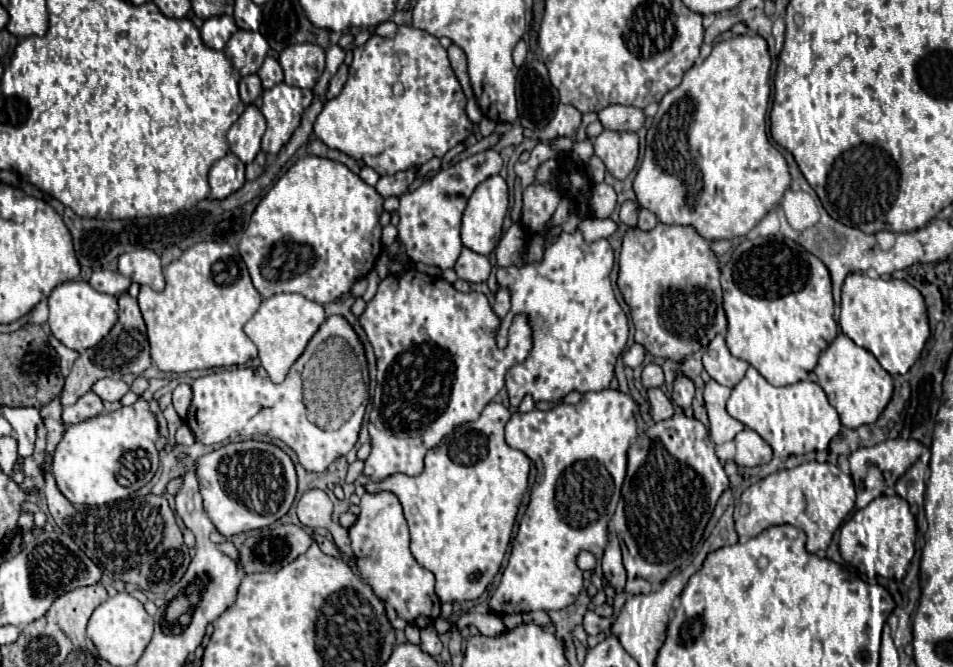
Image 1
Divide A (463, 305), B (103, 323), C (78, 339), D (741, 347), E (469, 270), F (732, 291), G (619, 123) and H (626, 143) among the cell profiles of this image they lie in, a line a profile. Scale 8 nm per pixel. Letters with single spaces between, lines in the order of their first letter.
A
B C
D F
E
G
H

